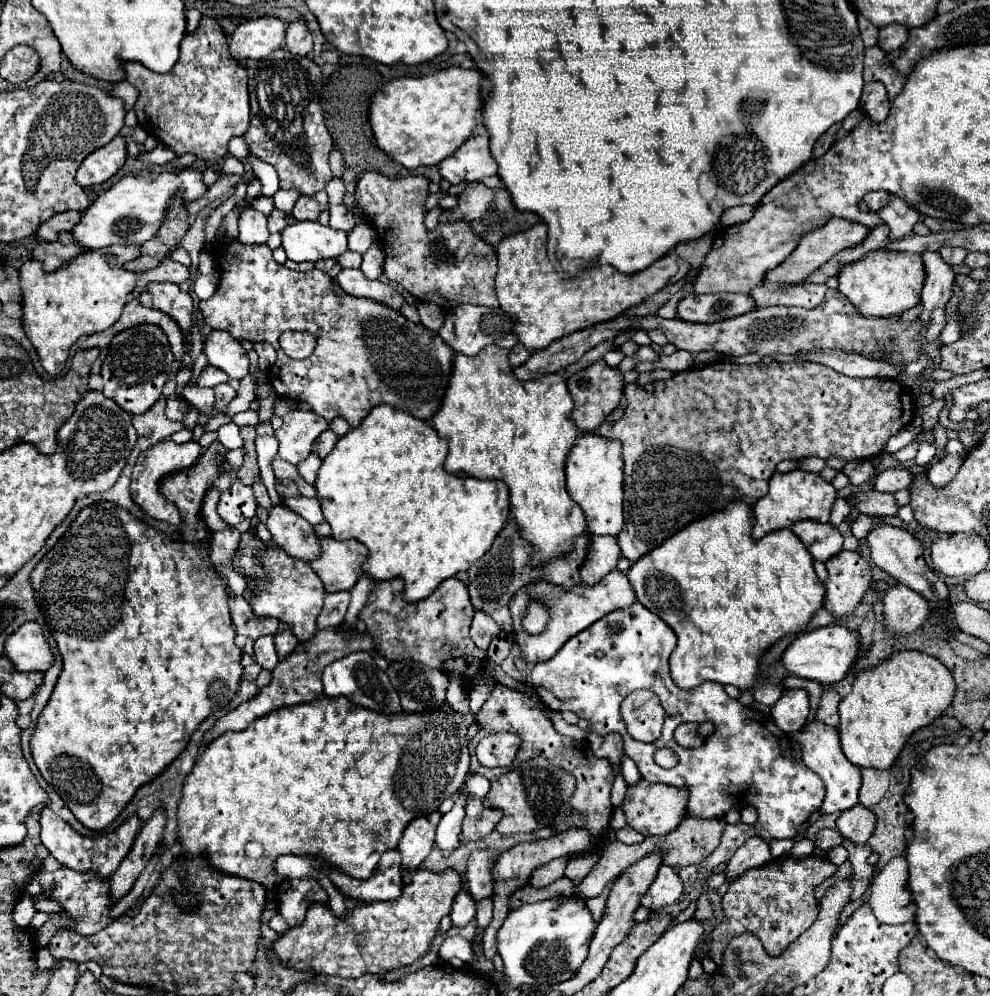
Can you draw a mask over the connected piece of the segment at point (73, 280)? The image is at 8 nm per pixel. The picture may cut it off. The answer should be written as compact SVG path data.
M112 245L103 249L87 249L53 273L45 273L37 261L25 261L21 265L19 283L23 293L23 331L49 375L57 375L59 367L65 367L69 349L81 335L99 333L119 319L123 305L127 303L127 295L135 289L137 281L137 275L123 269L123 265L137 255L139 249L135 245Z

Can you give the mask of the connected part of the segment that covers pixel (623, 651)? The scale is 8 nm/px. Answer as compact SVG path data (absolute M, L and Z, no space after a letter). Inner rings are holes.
M633 603L627 609L617 609L613 613L607 613L601 617L597 623L587 627L585 631L577 633L573 639L569 639L563 649L549 661L537 663L531 671L531 685L537 691L537 695L543 699L543 703L549 709L555 711L573 711L581 719L587 719L593 725L593 731L599 735L605 735L609 731L621 733L625 741L625 753L635 761L641 777L649 783L667 783L675 787L687 787L689 789L689 805L687 811L691 815L699 817L723 817L725 811L729 809L743 809L747 805L753 805L759 811L759 819L755 823L757 833L763 839L791 839L795 837L799 825L809 819L809 815L821 807L823 797L825 797L825 787L823 781L809 771L803 763L795 763L789 755L791 739L777 729L771 717L761 715L755 707L745 707L739 703L739 699L731 699L723 685L709 683L705 681L697 689L681 689L675 681L671 681L671 671L669 671L669 655L675 649L675 633L661 621L655 613L645 609L641 603ZM635 689L649 689L653 691L659 699L661 705L667 713L661 737L655 743L643 743L633 739L627 733L627 725L623 723L621 717L621 701ZM695 721L695 723L705 723L711 721L715 725L715 731L705 739L705 745L699 749L683 749L677 747L673 741L673 731L677 725ZM669 747L677 753L679 765L673 769L663 769L655 763L653 755L657 749Z

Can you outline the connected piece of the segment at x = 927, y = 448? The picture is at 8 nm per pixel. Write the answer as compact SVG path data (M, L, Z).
M921 443L921 445L919 445L919 451L917 451L917 457L915 457L915 463L923 467L923 465L927 465L927 463L935 457L935 453L937 453L937 451L935 451L935 445Z

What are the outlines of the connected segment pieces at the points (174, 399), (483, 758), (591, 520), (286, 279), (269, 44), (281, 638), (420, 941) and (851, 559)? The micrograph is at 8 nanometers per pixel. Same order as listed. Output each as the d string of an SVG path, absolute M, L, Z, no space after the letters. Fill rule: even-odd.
M171 395L171 397L167 399L167 409L165 409L165 413L167 413L169 419L173 419L173 421L181 421L185 411L187 411L187 405L185 405L185 401L179 399L177 395Z
M495 733L481 739L477 747L479 763L485 767L509 767L519 749L519 737L513 733Z
M581 433L565 459L567 491L583 509L589 533L617 537L623 527L623 445L597 433Z
M233 239L217 243L213 255L217 259L221 281L215 295L201 301L199 309L209 327L229 331L239 343L267 341L275 347L277 361L273 365L271 385L279 397L303 401L311 411L329 421L333 417L343 417L351 427L357 427L367 413L381 403L403 409L417 419L429 419L437 411L451 373L453 349L449 349L435 331L429 331L425 325L413 325L413 321L403 317L399 309L389 309L379 301L345 293L337 281L319 269L305 273L287 269L273 259L273 251L267 245L241 245L241 241ZM283 331L305 331L315 335L315 351L307 359L291 359L279 347L279 335Z
M259 17L241 23L233 35L229 35L229 53L237 61L269 57L285 39L285 23L275 17Z
M283 629L275 635L275 647L277 647L277 655L279 659L285 659L297 645L297 637L289 631L289 629Z
M447 867L441 873L415 869L411 883L403 887L401 897L395 901L355 905L347 909L345 917L337 917L325 903L311 903L305 921L283 933L283 937L273 943L273 951L287 967L305 961L319 973L345 979L391 971L413 963L429 951L439 921L451 913L451 903L459 891L461 875L455 869Z
M839 551L825 565L829 577L823 609L833 615L835 625L843 625L871 585L871 567L857 551Z

